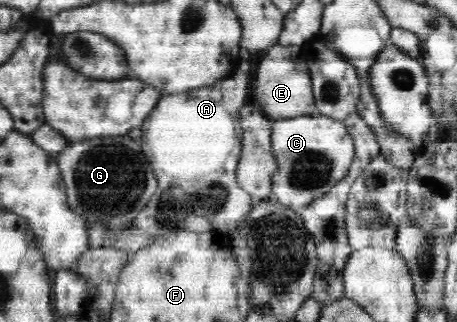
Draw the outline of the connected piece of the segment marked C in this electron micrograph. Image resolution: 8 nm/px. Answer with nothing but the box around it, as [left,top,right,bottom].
[271,113,355,212]

